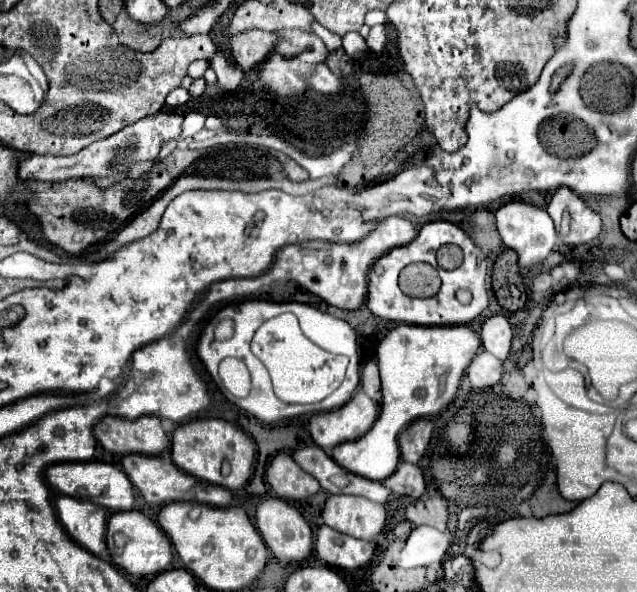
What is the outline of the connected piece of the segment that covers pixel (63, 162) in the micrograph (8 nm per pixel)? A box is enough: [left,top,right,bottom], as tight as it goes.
[17,112,183,182]

